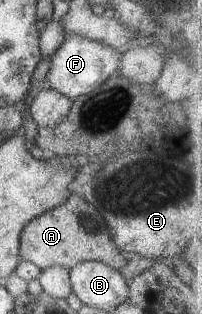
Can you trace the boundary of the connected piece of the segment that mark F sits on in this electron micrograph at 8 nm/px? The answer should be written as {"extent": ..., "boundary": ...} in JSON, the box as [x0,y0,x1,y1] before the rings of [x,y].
{"extent":[46,36,121,101],"boundary":[[[65,36],[63,44],[50,58],[50,70],[46,75],[47,86],[73,101],[76,97],[88,94],[93,88],[105,83],[109,76],[118,75],[121,56],[115,48],[77,36]]]}

